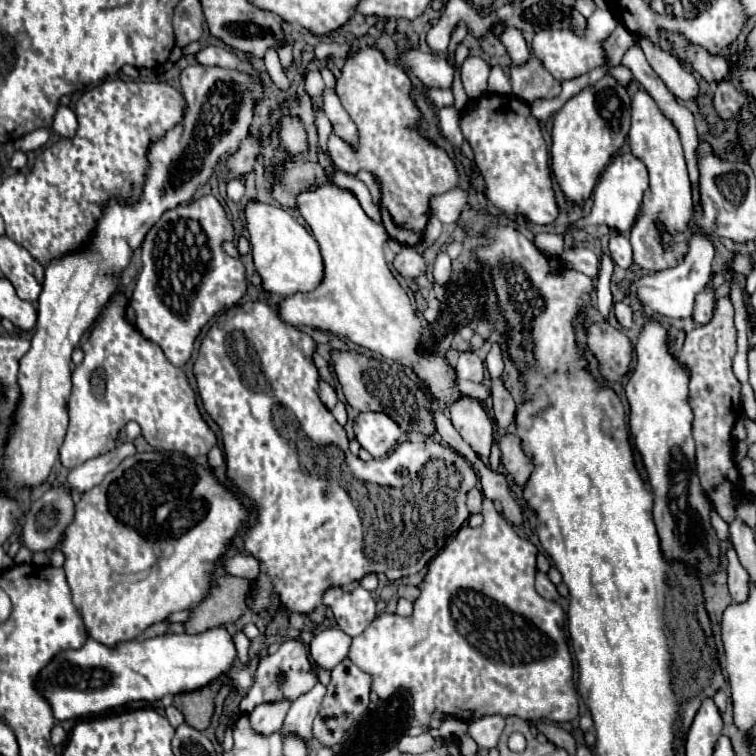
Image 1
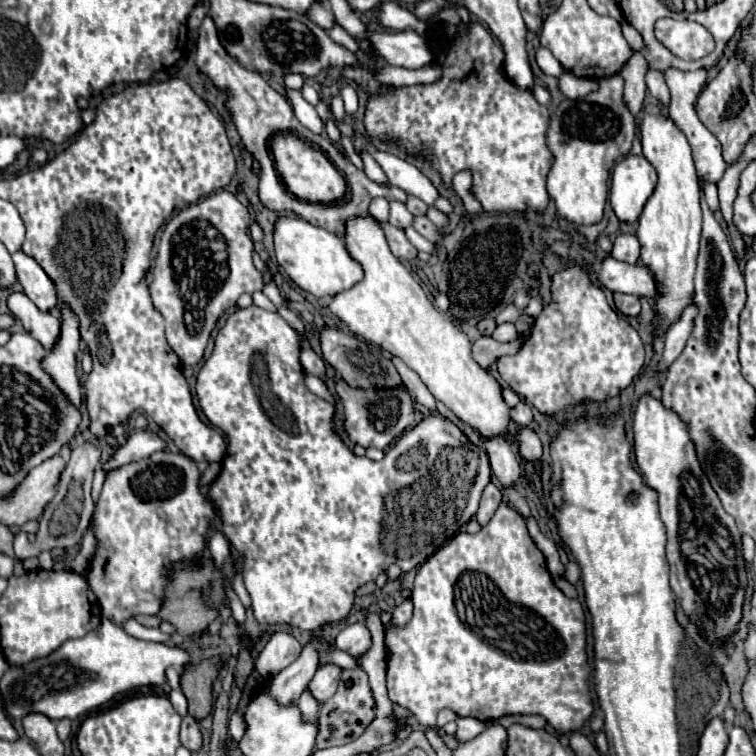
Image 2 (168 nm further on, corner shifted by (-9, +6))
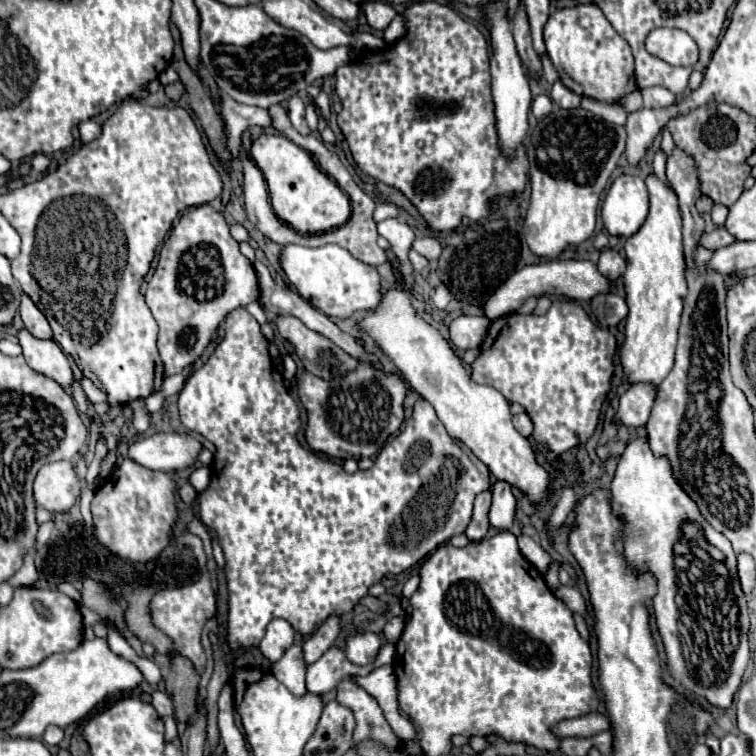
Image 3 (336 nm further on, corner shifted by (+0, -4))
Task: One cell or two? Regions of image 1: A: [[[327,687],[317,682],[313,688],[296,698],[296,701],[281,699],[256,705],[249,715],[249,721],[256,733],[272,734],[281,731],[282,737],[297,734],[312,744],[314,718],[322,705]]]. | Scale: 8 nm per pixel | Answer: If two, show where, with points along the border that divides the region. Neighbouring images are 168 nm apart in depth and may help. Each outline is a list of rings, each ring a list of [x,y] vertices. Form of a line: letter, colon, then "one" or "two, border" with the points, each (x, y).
A: two, border (291, 701), (284, 714), (283, 723), (280, 727), (281, 730)

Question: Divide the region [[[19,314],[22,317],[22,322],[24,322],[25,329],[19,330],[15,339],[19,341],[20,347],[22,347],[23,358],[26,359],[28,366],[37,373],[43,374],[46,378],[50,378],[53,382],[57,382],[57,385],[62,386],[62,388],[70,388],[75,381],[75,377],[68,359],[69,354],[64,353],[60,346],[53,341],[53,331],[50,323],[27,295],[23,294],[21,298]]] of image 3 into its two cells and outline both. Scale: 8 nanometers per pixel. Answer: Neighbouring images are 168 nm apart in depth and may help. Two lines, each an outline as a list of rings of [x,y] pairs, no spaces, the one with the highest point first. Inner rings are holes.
[[[23,294],[21,298],[19,314],[22,317],[22,322],[24,322],[25,330],[28,330],[32,337],[53,341],[53,331],[50,323],[27,295]]]
[[[25,329],[19,330],[15,339],[19,341],[23,358],[32,370],[57,382],[62,388],[73,385],[75,377],[68,359],[69,354],[64,353],[55,341],[39,340]]]

